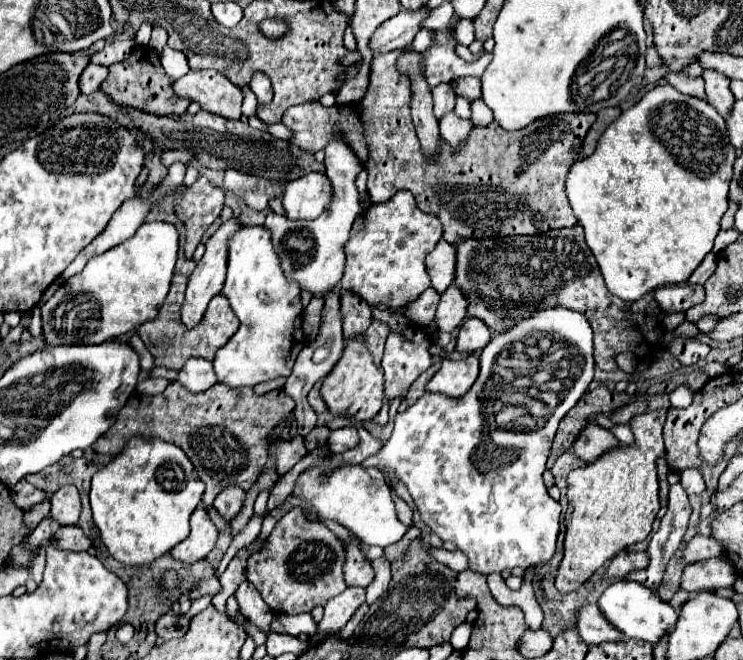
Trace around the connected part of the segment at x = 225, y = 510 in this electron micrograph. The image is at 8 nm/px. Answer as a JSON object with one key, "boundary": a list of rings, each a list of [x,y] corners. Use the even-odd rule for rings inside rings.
{"boundary":[[[226,487],[226,491],[218,493],[214,501],[214,509],[224,517],[224,519],[234,519],[234,515],[240,511],[244,503],[244,491],[242,487]]]}

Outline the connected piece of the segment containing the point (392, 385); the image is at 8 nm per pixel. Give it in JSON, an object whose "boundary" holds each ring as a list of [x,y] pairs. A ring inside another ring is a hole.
{"boundary":[[[418,325],[408,327],[404,333],[390,333],[382,357],[386,379],[386,397],[404,397],[410,385],[432,365],[428,343]]]}

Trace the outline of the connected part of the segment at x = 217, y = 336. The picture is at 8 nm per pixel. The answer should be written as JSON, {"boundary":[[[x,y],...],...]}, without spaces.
{"boundary":[[[174,275],[172,279],[172,287],[170,287],[170,293],[164,301],[164,305],[160,307],[160,313],[154,321],[150,323],[144,323],[138,327],[138,335],[140,339],[146,343],[148,351],[152,353],[154,357],[154,365],[162,365],[166,369],[180,369],[184,365],[184,361],[188,357],[204,357],[208,361],[214,359],[214,353],[226,345],[226,341],[236,333],[238,329],[238,317],[234,315],[228,299],[218,293],[212,297],[204,317],[202,317],[202,323],[198,323],[198,327],[192,327],[188,329],[182,319],[180,319],[180,307],[182,307],[182,297],[184,297],[184,291],[186,291],[186,283],[188,283],[188,275]]]}

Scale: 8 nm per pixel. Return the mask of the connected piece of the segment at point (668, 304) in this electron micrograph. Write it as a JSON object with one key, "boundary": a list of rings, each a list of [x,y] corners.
{"boundary":[[[672,285],[672,287],[660,287],[656,291],[656,301],[660,303],[660,309],[666,313],[674,311],[688,311],[690,307],[702,303],[704,299],[704,287],[702,285]]]}

